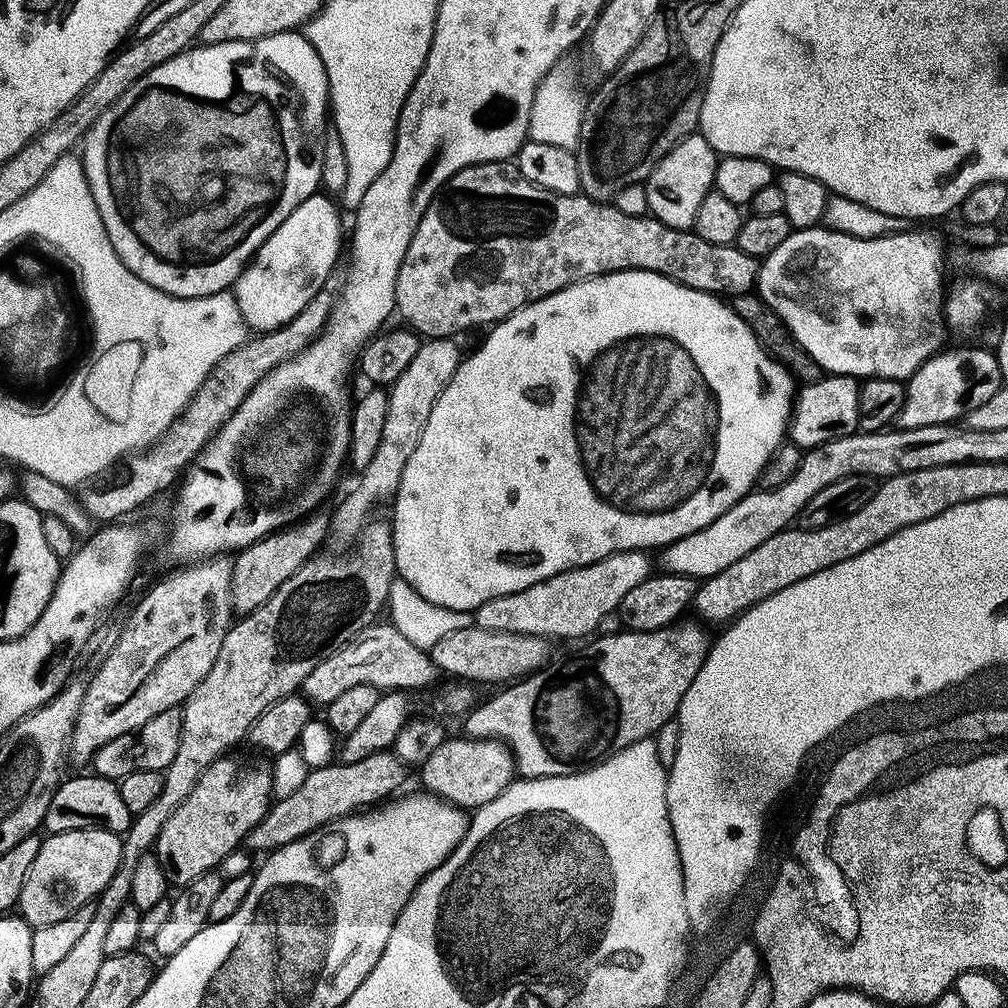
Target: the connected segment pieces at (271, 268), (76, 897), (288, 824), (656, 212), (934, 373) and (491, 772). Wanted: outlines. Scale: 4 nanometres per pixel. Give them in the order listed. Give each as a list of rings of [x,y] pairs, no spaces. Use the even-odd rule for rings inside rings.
[[[324,194],[306,198],[245,264],[234,295],[249,329],[263,334],[283,328],[329,283],[340,256],[340,216],[327,199]]]
[[[101,828],[54,832],[47,838],[41,839],[38,858],[34,858],[26,874],[26,882],[22,882],[19,915],[23,916],[24,921],[31,924],[33,928],[41,928],[50,926],[50,922],[62,922],[62,918],[78,910],[78,906],[93,903],[100,892],[106,890],[110,878],[114,878],[114,874],[120,868],[123,849],[123,839],[117,833]]]
[[[392,750],[370,754],[370,758],[362,758],[362,762],[333,762],[324,768],[313,768],[294,794],[277,799],[262,818],[262,822],[258,822],[254,830],[250,830],[247,847],[257,848],[263,854],[268,854],[330,822],[359,813],[369,806],[379,805],[401,791],[399,788],[404,784],[404,772],[405,764]]]
[[[702,134],[690,135],[675,144],[643,181],[648,212],[657,220],[666,222],[666,226],[691,229],[696,222],[698,206],[702,206],[702,198],[713,191],[717,159],[717,152]]]
[[[952,348],[941,350],[931,356],[913,376],[909,376],[904,390],[904,405],[894,421],[897,428],[920,428],[935,430],[940,424],[952,424],[968,417],[970,410],[978,410],[982,402],[994,398],[1005,383],[1000,373],[1000,364],[996,360],[995,351],[984,348]]]
[[[445,738],[442,746],[438,746],[438,750],[434,750],[434,754],[430,754],[430,758],[426,758],[426,762],[419,765],[418,772],[421,782],[424,783],[425,793],[437,796],[439,800],[453,804],[456,808],[475,810],[486,806],[486,802],[494,802],[494,798],[498,798],[498,794],[502,794],[513,783],[517,775],[516,761],[512,758],[511,750],[501,740],[459,739]]]

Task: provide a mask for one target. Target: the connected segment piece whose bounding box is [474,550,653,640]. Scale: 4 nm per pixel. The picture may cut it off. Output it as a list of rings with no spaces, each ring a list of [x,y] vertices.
[[[644,550],[615,552],[593,564],[554,574],[534,586],[526,586],[526,590],[518,590],[502,598],[490,598],[490,602],[482,602],[482,606],[474,609],[475,627],[545,638],[557,636],[560,640],[587,637],[597,631],[595,628],[611,612],[613,615],[619,609],[629,590],[634,590],[638,582],[650,575],[653,568],[648,556]]]

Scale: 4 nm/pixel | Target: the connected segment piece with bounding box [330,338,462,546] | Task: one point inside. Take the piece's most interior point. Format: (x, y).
(411, 397)

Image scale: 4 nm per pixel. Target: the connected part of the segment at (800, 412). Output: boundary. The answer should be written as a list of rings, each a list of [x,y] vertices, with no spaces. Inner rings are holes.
[[[821,375],[819,380],[805,383],[794,397],[792,419],[790,421],[790,440],[802,450],[817,448],[819,444],[830,442],[834,438],[849,436],[860,427],[859,398],[861,381],[855,376]]]

